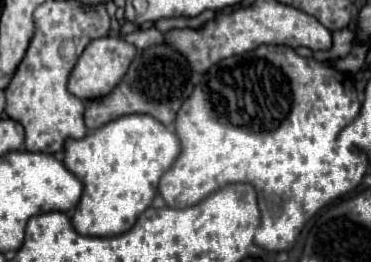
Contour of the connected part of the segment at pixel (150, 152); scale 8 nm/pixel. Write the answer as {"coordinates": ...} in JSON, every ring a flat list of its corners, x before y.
{"coordinates":[[146,114,120,116,82,140,68,140,64,164,84,184,84,194,72,216,78,234,118,236,130,230,138,214,152,204,158,182,178,158,178,150,178,136]]}

